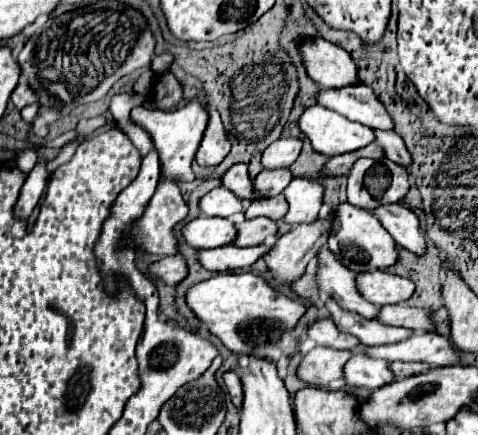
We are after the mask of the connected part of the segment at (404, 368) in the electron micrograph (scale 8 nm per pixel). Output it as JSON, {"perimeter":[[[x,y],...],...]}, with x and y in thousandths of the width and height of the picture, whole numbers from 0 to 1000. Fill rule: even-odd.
{"perimeter":[[[820,832],[820,851],[828,869],[854,869],[866,860],[883,860],[900,846],[904,846],[900,837],[883,837],[883,832]]]}

